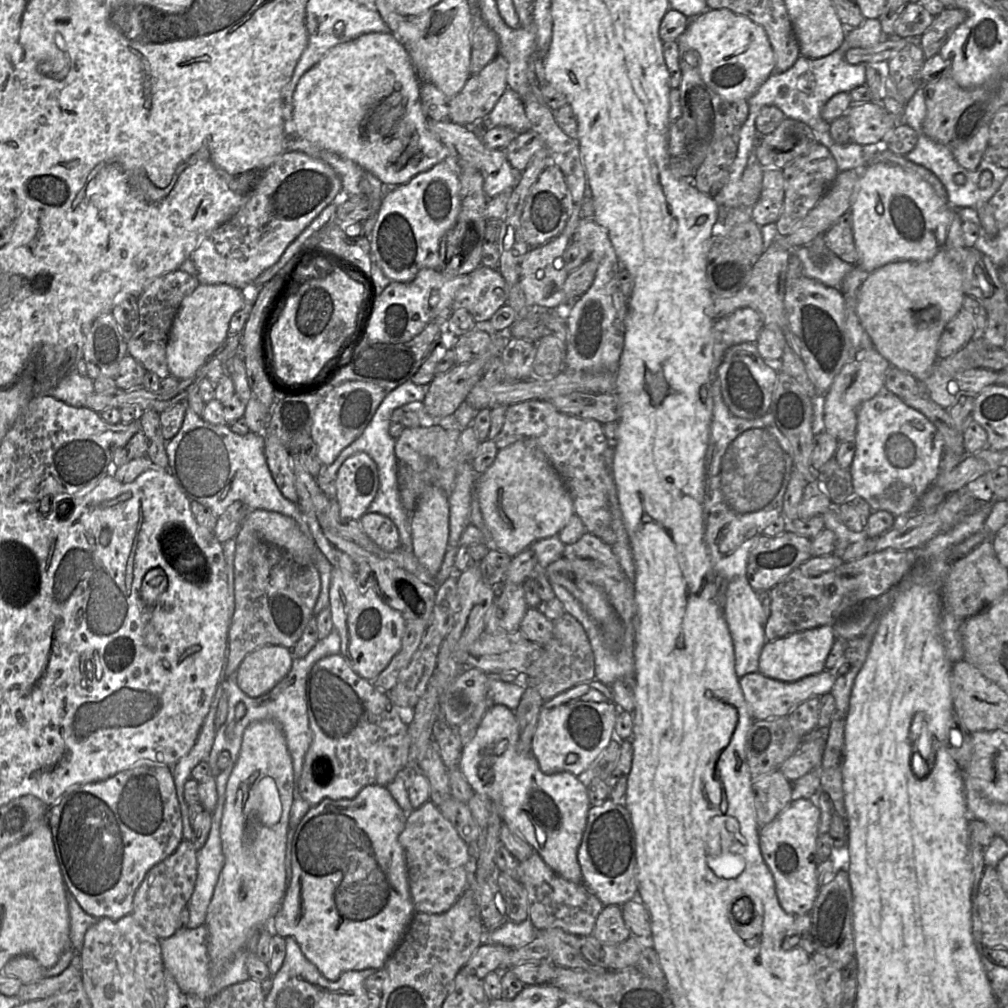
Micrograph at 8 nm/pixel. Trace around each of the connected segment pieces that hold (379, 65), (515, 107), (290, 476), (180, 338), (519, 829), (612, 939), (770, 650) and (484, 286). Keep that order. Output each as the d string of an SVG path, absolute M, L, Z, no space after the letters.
M371 32L359 36L351 41L333 47L311 69L302 75L293 93L293 119L301 137L318 147L336 153L359 165L374 175L385 187L397 187L408 183L419 173L430 170L436 164L449 158L447 147L430 130L426 113L421 101L421 84L416 74L411 57L405 46L392 33Z
M510 88L505 90L493 109L481 121L483 131L503 126L522 134L531 128L518 93Z
M265 438L264 454L278 489L286 499L297 504L299 497L290 452L277 439Z
M200 284L187 295L175 315L166 347L170 375L182 380L197 373L224 345L229 336L230 320L245 303L241 289L228 284Z
M491 703L475 736L463 746L458 767L474 792L486 795L502 822L521 835L554 872L568 881L583 884L577 852L586 828L588 811L591 808L587 786L578 776L570 772L543 773L531 752L524 755L518 752L519 735L519 723L515 711L504 705Z
M604 906L598 915L592 935L606 943L621 943L632 936L624 922L621 906Z
M819 626L767 641L759 658L759 672L784 682L800 680L825 670L827 656L836 641L833 626Z
M479 265L470 274L470 282L462 287L456 294L452 311L456 309L467 310L476 322L489 321L497 310L507 304L508 285L498 269Z

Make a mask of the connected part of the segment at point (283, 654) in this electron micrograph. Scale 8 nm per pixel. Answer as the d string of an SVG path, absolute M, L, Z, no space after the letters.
M262 646L250 652L241 662L235 674L237 685L250 697L266 694L289 673L293 660L289 648Z

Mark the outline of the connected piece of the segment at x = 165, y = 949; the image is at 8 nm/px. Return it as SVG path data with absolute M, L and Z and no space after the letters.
M202 924L196 929L177 930L174 935L159 940L164 968L173 976L180 990L187 995L195 995L205 1001L214 998L228 986L250 978L246 967L246 950L240 950L223 973L212 975L209 970L207 936L207 927Z

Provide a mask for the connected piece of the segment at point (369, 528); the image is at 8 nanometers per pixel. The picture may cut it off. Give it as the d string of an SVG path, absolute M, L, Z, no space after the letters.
M366 513L360 519L360 524L379 547L386 551L394 551L400 547L399 532L394 522L379 513Z

